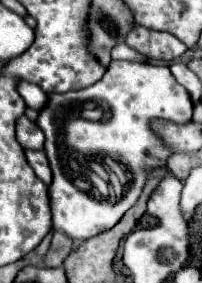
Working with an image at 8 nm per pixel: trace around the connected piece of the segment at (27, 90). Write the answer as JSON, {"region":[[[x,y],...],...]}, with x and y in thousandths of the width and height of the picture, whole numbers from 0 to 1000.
{"region":[[[109,286],[109,293],[89,293],[89,322],[119,343],[129,371],[149,385],[168,385],[168,392],[198,392],[198,385],[218,385],[238,371],[238,336],[188,300]]]}

